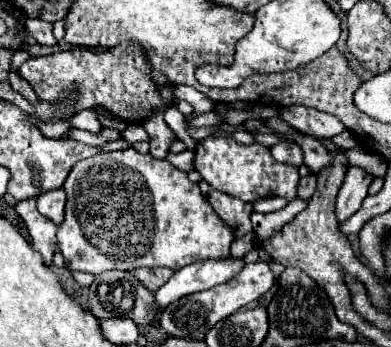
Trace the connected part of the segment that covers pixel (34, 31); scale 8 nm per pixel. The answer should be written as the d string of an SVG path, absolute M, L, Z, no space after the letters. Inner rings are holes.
M26 18L24 30L26 30L26 34L30 34L32 38L36 38L38 44L44 44L44 46L56 44L56 40L54 40L54 36L52 36L52 24L46 22L46 20Z

